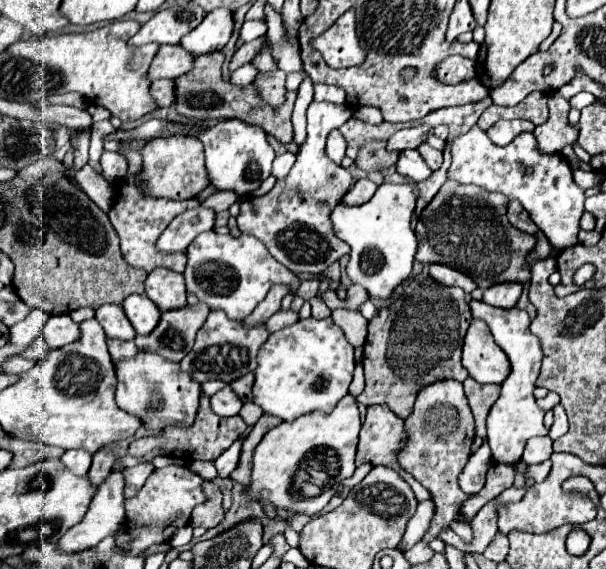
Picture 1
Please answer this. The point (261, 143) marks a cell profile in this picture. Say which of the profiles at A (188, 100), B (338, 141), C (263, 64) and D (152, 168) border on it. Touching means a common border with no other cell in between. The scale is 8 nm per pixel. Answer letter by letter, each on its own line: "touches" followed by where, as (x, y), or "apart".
A: touches (247, 122)
B: apart
C: apart
D: touches (204, 155)

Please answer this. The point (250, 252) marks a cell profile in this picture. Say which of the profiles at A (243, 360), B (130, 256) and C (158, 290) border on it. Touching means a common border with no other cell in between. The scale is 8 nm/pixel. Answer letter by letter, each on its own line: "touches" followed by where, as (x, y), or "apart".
A: touches (227, 315)
B: touches (186, 261)
C: touches (184, 281)

